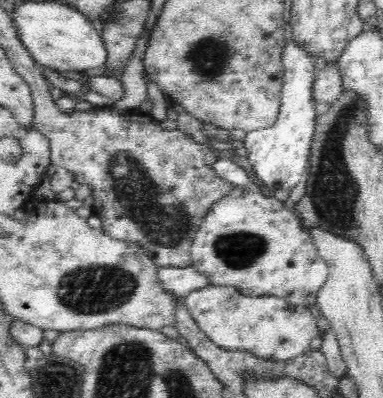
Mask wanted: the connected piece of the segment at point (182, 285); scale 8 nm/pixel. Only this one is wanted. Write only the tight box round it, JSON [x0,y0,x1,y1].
[157,266,208,296]

